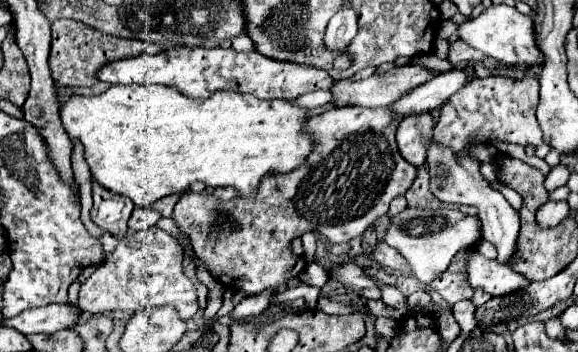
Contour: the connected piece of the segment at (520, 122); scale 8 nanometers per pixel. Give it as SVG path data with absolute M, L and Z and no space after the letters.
M525 71L523 79L511 79L503 75L491 75L487 79L473 79L465 89L459 89L443 107L439 123L435 125L435 141L445 147L453 147L455 151L463 151L471 141L491 139L507 141L515 145L531 145L535 147L535 155L545 159L549 153L549 145L543 143L543 133L535 117L539 101L539 79L535 73Z

